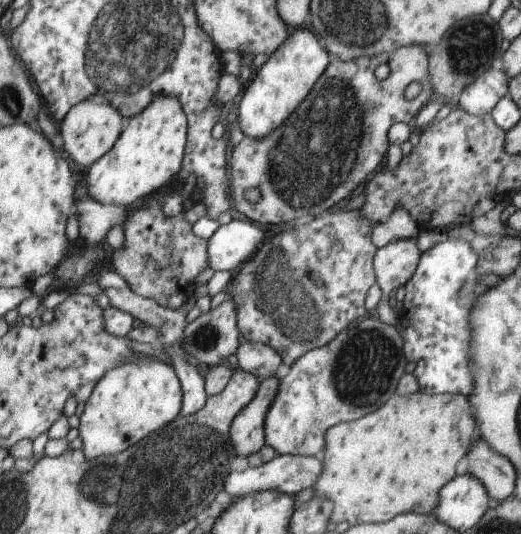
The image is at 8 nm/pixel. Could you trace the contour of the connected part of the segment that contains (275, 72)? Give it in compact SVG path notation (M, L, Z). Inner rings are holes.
M307 27L290 29L286 41L269 55L255 79L236 100L235 111L241 131L248 138L261 139L283 125L286 118L309 95L331 60L331 55L315 32Z

